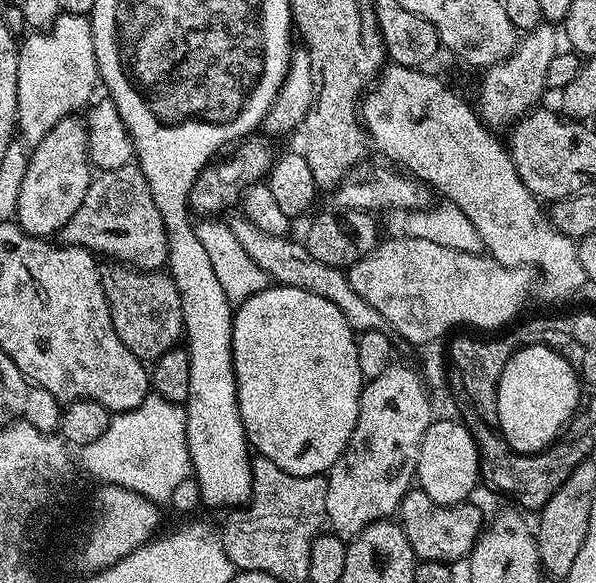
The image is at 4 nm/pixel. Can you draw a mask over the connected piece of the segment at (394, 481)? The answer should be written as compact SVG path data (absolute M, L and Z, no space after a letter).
M393 362L387 367L385 374L381 374L381 378L373 378L364 383L359 399L357 426L353 430L351 441L341 458L337 458L330 472L326 473L327 493L323 499L323 511L332 533L343 541L350 542L360 536L369 525L394 517L398 513L399 503L416 479L415 467L419 461L421 442L431 423L433 413L429 389L416 369L414 372L399 362Z

